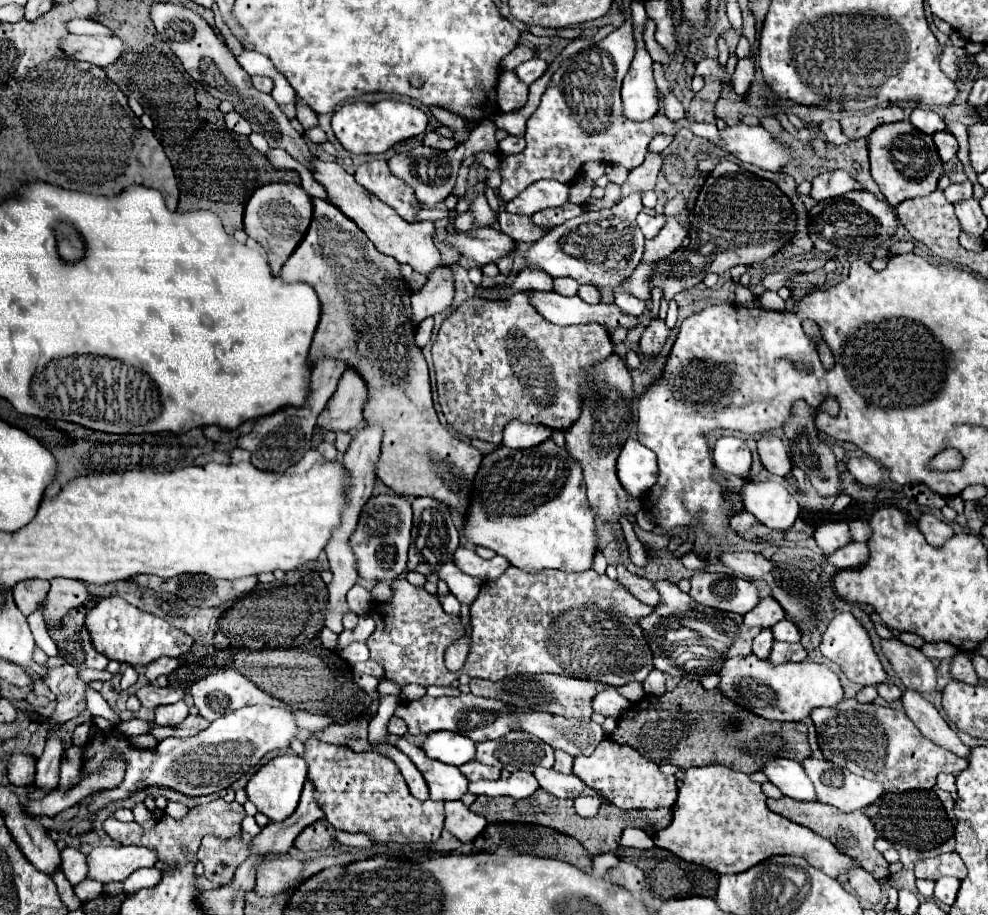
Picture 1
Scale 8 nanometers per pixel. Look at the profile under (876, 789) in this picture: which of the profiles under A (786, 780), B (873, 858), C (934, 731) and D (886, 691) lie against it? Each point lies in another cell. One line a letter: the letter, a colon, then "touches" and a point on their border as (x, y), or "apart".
A: touches (810, 779)
B: touches (837, 807)
C: apart
D: apart

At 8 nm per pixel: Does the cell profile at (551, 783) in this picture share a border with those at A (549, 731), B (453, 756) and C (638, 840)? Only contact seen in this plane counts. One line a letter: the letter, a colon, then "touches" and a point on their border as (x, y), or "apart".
A: apart
B: apart
C: apart

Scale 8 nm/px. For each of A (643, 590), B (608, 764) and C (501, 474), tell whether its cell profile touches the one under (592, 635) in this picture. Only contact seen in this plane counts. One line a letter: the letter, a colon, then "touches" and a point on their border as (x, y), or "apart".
A: touches (633, 594)
B: apart
C: touches (548, 570)

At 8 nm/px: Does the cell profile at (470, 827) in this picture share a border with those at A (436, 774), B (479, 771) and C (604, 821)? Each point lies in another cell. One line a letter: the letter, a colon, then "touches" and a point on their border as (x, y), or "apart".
A: touches (452, 800)
B: apart
C: touches (479, 814)

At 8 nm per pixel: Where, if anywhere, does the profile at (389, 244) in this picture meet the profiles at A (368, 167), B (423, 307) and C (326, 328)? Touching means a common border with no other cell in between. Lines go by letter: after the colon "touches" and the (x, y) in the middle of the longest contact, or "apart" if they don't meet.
A: touches (382, 201)
B: touches (436, 271)
C: touches (363, 231)

